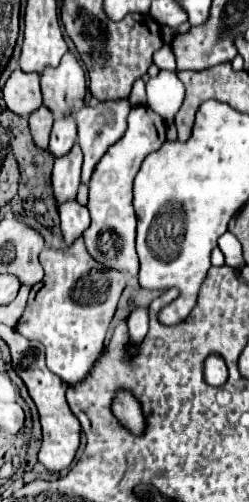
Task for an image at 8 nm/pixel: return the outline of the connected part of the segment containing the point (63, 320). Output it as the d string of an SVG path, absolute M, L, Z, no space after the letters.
M83 237L65 249L43 249L39 259L45 269L45 277L31 289L27 307L17 323L17 331L27 339L43 343L47 351L47 367L65 383L73 385L91 371L103 351L109 323L125 287L125 273L107 269L95 261L87 253Z

